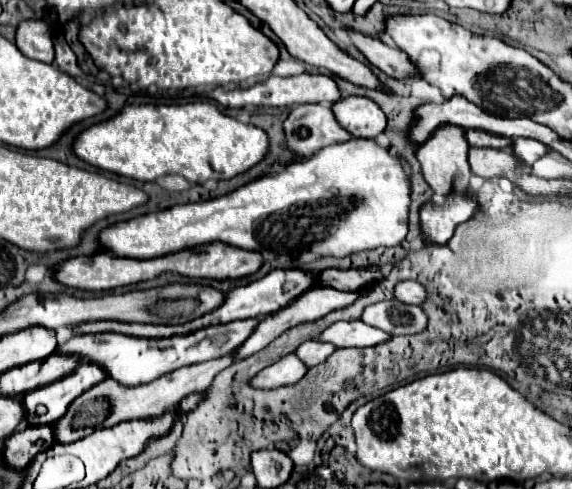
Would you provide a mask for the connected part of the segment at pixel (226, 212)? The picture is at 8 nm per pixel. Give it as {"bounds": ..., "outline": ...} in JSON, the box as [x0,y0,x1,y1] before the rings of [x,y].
{"bounds":[99,139,409,259],"outline":[[[349,139],[345,143],[335,143],[321,149],[309,159],[289,163],[281,173],[273,177],[259,177],[235,189],[233,193],[191,205],[173,205],[133,217],[129,221],[111,223],[101,229],[99,245],[103,251],[129,259],[163,257],[211,241],[223,241],[231,245],[231,239],[235,247],[251,251],[289,253],[293,257],[303,251],[313,251],[319,255],[345,257],[353,251],[393,247],[405,239],[409,191],[409,173],[403,169],[401,159],[391,157],[389,151],[379,147],[373,139]]]}

